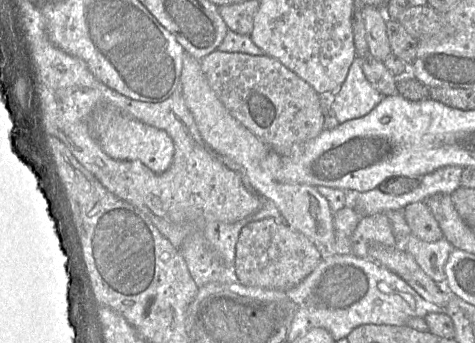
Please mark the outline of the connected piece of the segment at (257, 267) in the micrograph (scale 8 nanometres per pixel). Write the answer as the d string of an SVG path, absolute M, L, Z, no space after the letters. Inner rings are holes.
M274 218L252 221L241 231L236 245L236 279L246 286L289 290L297 286L318 265L322 256L317 245L285 222Z

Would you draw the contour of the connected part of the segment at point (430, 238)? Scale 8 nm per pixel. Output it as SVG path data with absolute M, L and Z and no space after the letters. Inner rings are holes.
M425 201L413 202L404 208L404 216L412 234L426 242L435 242L444 237L439 223Z

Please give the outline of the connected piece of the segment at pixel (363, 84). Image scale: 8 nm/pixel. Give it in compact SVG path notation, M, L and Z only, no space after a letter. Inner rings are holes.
M355 57L342 86L329 97L329 108L341 124L365 116L383 97L366 79L360 57Z

